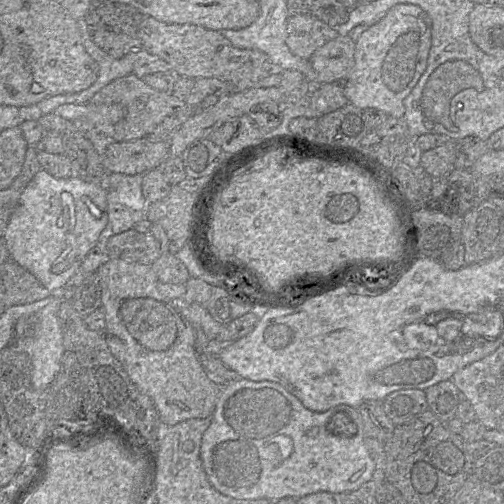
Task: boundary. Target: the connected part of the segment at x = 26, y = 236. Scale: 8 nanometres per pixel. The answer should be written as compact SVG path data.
M41 169L21 194L9 219L5 230L6 246L17 264L32 273L51 293L59 293L96 245L107 221L107 191L104 185L87 182L78 176L55 178Z

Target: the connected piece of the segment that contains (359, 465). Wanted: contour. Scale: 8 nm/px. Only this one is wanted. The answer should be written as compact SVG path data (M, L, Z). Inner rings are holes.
M242 378L220 387L211 424L202 436L200 458L209 483L232 501L261 498L277 501L285 497L301 498L317 492L329 492L337 496L357 490L373 475L375 462L365 446L365 438L357 408L337 405L324 412L314 412L278 383ZM342 414L349 414L354 420L357 426L355 435L341 432L336 427L336 419Z

